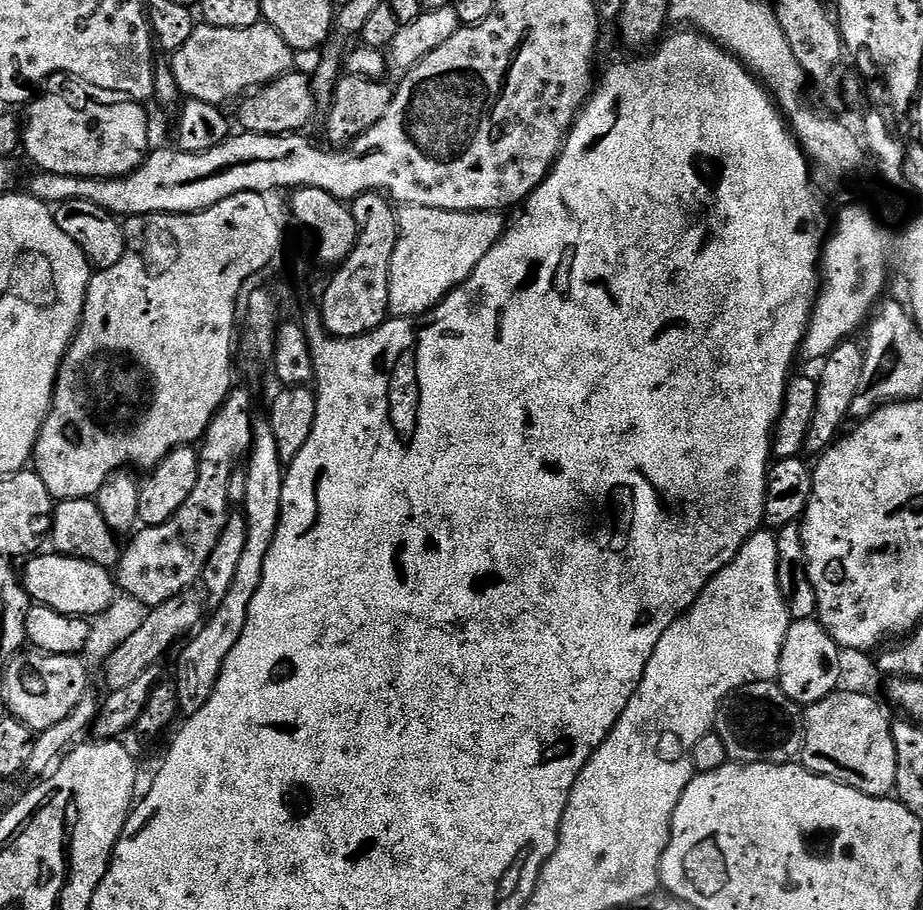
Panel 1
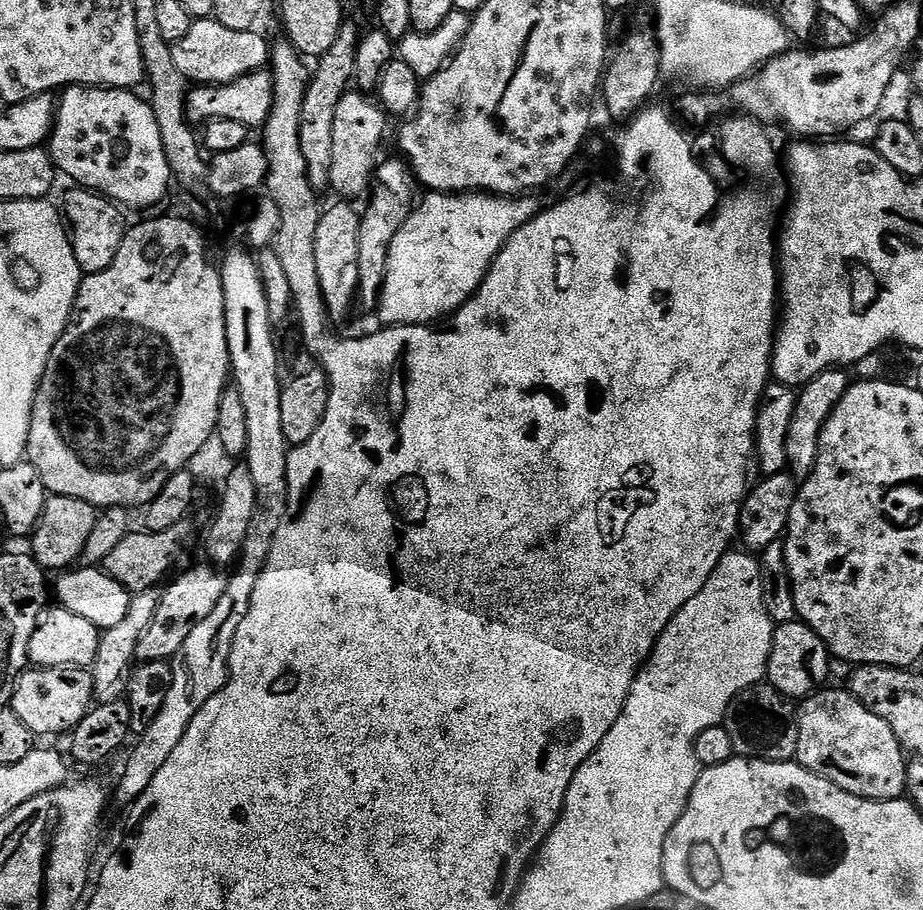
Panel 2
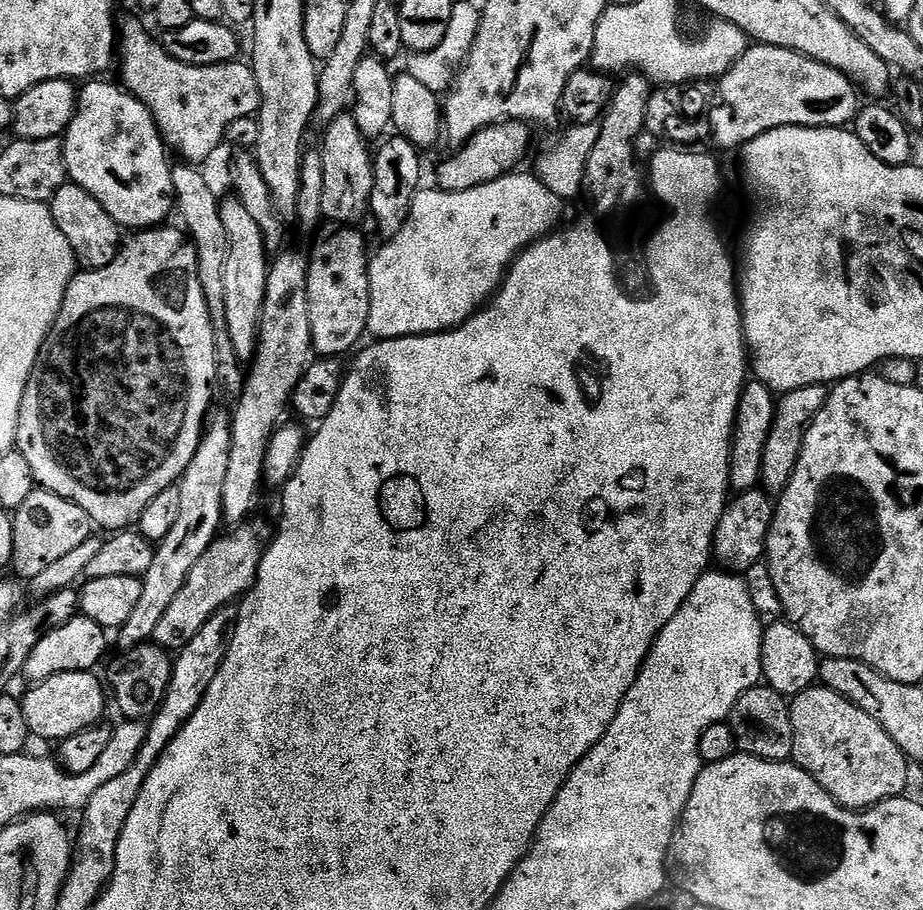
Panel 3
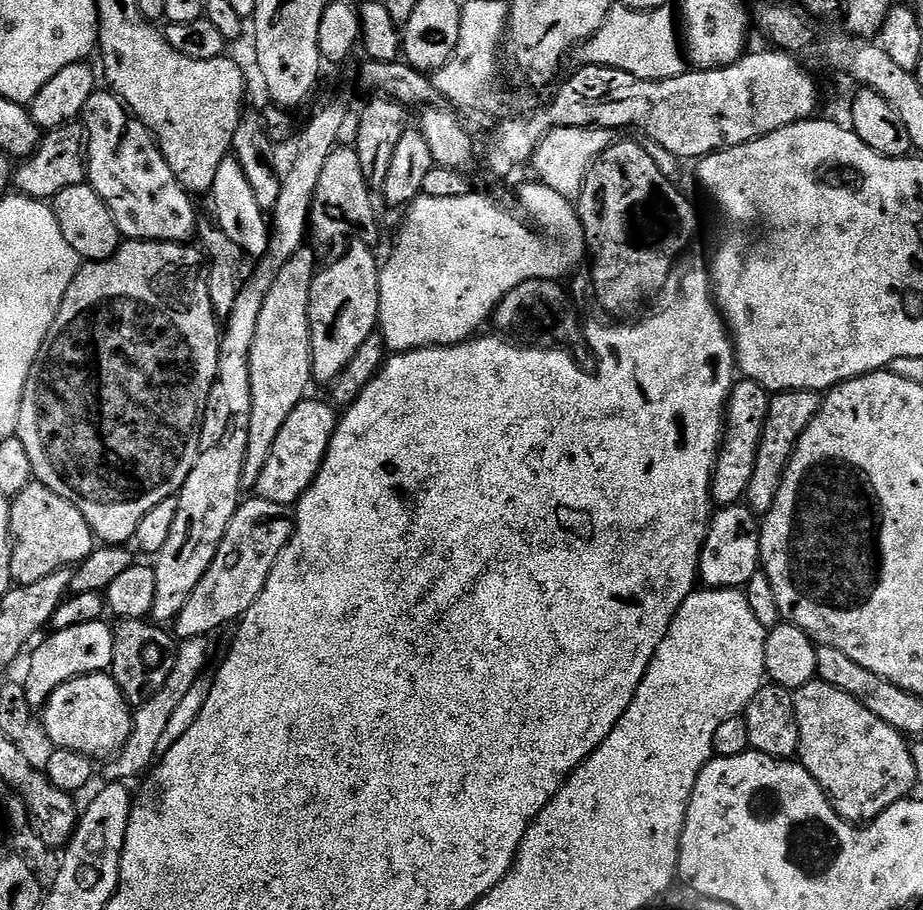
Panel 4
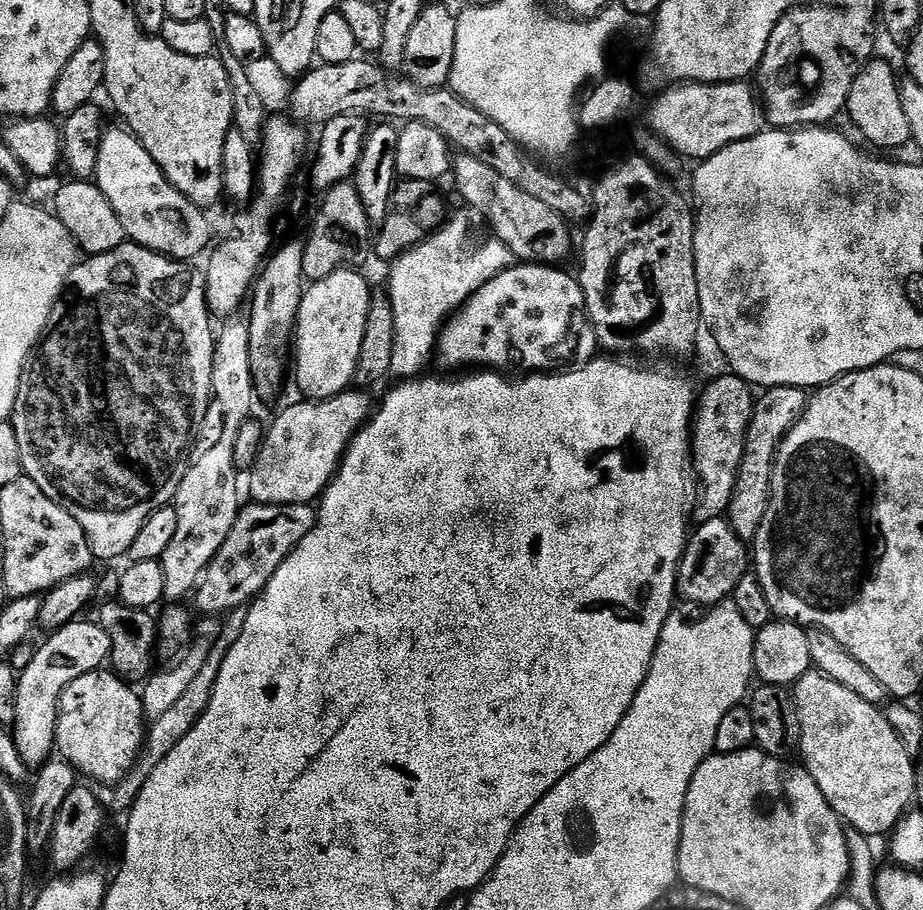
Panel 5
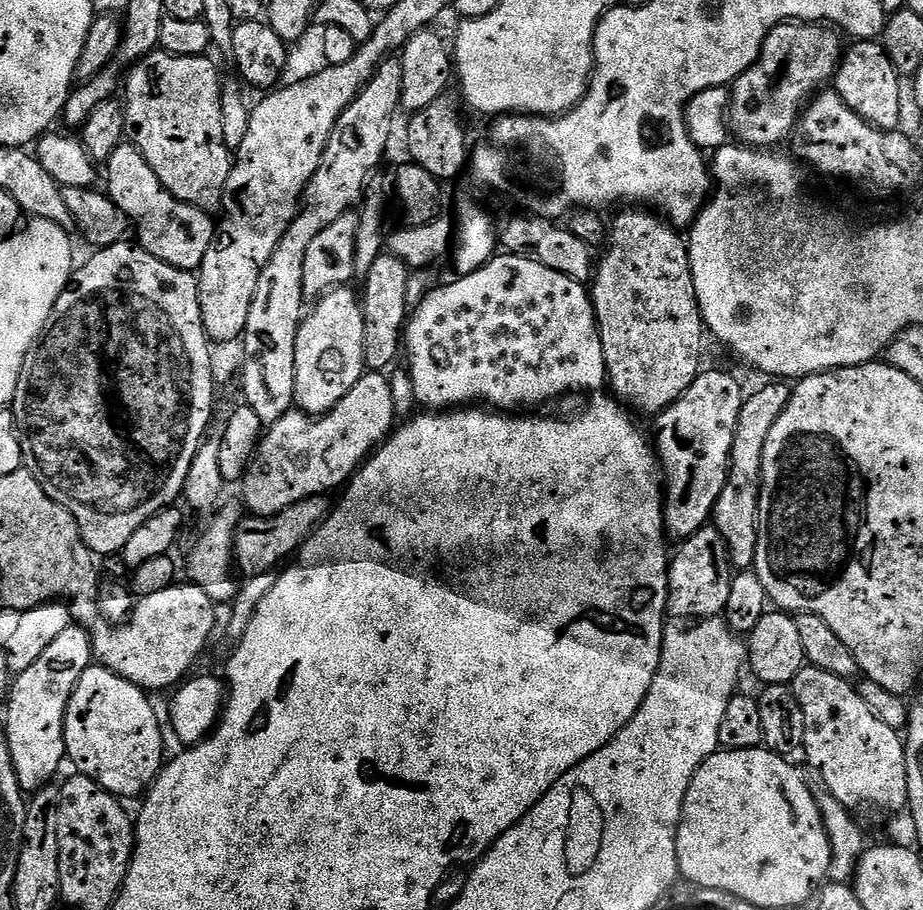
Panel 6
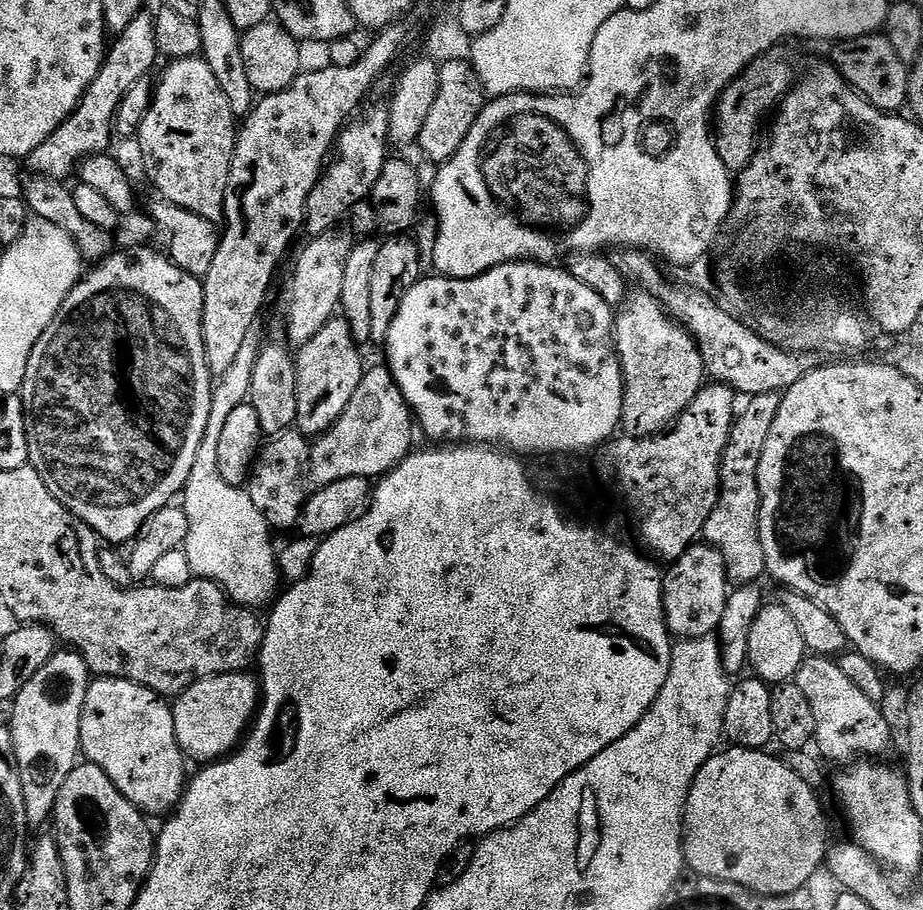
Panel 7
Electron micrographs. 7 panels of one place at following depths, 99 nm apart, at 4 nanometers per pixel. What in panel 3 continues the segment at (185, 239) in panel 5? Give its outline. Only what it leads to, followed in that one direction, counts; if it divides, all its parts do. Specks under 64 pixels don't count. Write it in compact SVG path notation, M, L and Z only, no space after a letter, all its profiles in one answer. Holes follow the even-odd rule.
M89 79L79 89L76 113L62 137L69 181L98 198L121 229L155 228L174 212L169 149L148 107L127 88L104 79Z

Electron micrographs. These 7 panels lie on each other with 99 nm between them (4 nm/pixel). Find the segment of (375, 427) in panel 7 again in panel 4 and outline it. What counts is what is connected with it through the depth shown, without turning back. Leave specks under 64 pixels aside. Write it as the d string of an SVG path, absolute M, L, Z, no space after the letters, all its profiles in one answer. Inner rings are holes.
M305 398L298 403L274 439L265 465L258 474L254 487L255 495L266 502L295 505L316 477L318 458L322 458L328 449L337 423L337 409L327 401L324 403ZM316 428L320 431L320 440L316 440Z

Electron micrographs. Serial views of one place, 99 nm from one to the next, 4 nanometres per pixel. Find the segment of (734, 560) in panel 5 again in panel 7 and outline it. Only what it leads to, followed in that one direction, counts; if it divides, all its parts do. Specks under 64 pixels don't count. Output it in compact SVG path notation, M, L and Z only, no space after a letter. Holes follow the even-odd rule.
M697 542L686 549L682 558L675 560L669 568L672 569L663 573L664 620L668 624L669 633L677 641L712 636L720 627L730 591L722 554L718 554L718 550L709 544Z

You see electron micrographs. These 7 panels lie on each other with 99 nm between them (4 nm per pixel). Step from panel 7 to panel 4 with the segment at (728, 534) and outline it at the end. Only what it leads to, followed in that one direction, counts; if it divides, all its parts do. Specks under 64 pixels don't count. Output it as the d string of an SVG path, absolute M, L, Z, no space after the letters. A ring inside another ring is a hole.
M806 390L778 392L769 399L766 424L758 442L758 452L754 458L754 472L750 474L746 497L746 503L753 512L766 514L774 506L774 498L778 496L778 486L784 468L792 457L798 438L802 438L806 426L810 426L810 422L818 414L821 399L821 393Z

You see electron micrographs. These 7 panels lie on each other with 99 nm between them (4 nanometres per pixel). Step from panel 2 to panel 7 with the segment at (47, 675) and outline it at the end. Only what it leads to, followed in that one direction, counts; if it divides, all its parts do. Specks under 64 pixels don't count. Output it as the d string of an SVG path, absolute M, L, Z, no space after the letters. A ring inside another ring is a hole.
M105 676L89 683L80 715L80 752L91 767L104 772L118 791L149 817L167 817L186 787L186 757L174 734L169 701L129 680Z

